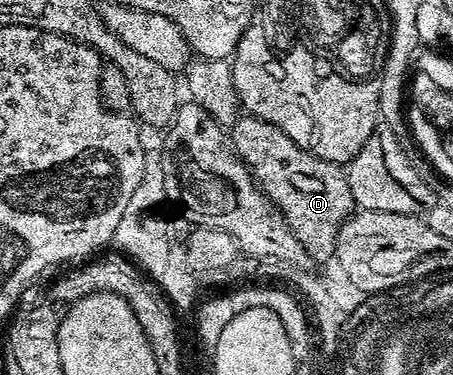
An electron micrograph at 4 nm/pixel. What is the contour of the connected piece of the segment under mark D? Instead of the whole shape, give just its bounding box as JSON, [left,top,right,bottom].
[229,113,356,265]

